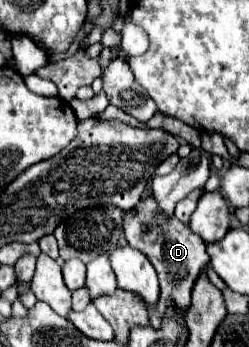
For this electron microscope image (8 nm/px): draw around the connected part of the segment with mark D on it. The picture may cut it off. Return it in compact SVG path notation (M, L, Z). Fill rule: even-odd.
M153 196L143 198L133 214L125 216L125 224L123 224L123 232L125 238L129 242L129 246L145 252L145 256L151 260L151 264L155 266L157 274L159 274L159 284L161 284L161 296L159 296L159 304L155 310L149 310L149 320L153 328L161 328L163 322L167 320L167 308L173 306L175 312L183 314L189 306L191 306L191 288L199 276L199 272L209 264L209 256L205 250L205 242L191 232L191 228L187 224L181 224L175 216L173 220L169 220L169 224L153 224L153 228L141 228L141 224L145 224L145 220L149 220L149 216L153 216L153 208L157 208L157 204L153 204Z

